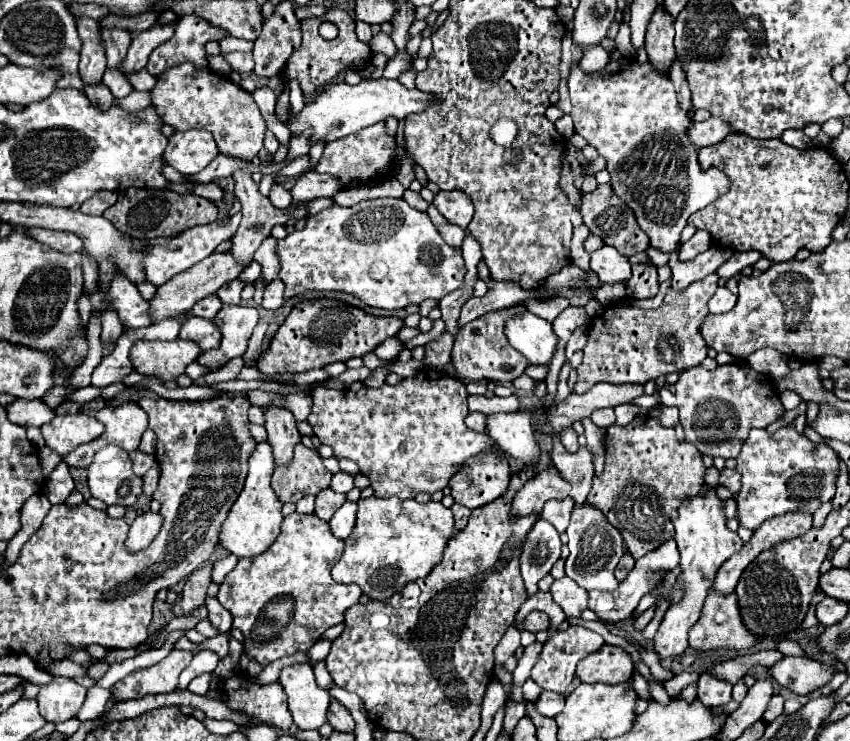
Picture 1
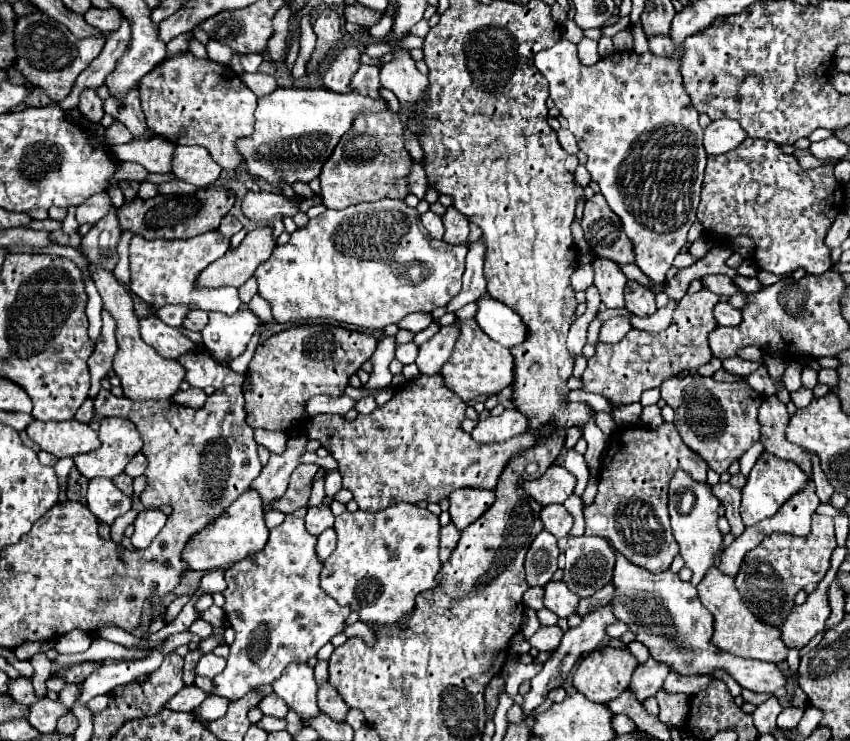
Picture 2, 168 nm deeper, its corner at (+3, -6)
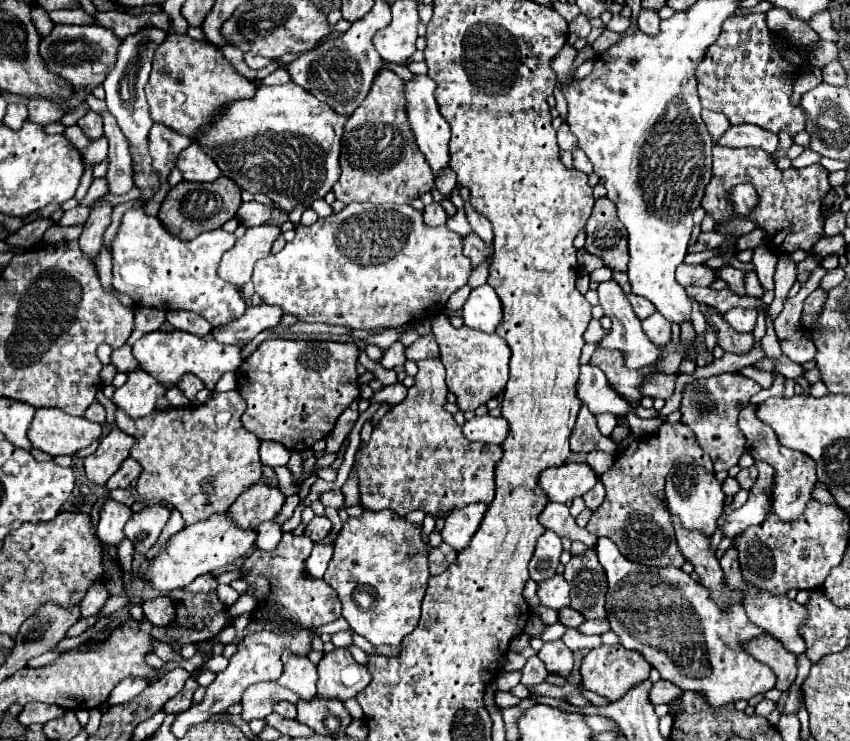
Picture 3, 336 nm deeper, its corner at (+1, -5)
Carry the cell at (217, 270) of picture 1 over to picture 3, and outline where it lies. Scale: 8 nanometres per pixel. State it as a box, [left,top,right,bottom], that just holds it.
[218,225,280,287]

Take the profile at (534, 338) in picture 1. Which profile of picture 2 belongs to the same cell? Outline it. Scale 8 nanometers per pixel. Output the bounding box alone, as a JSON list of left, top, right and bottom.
[474,296,528,350]

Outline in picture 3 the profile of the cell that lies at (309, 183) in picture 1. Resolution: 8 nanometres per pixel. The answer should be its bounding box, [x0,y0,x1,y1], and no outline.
[236,201,270,227]

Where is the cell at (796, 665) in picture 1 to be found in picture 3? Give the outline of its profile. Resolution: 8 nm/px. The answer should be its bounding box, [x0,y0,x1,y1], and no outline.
[596,537,776,707]

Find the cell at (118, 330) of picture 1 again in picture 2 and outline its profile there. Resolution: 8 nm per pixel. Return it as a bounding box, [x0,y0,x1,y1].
[82,208,120,270]

